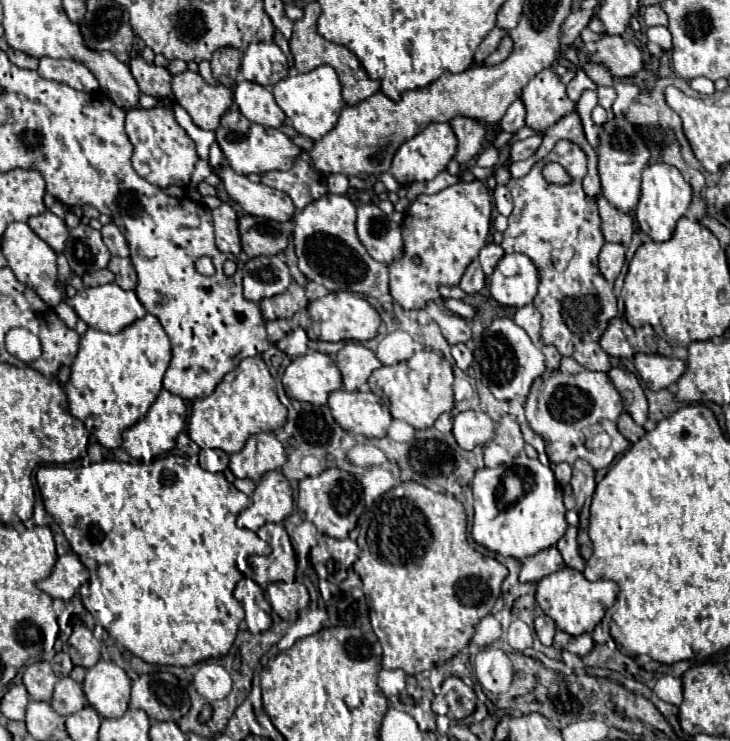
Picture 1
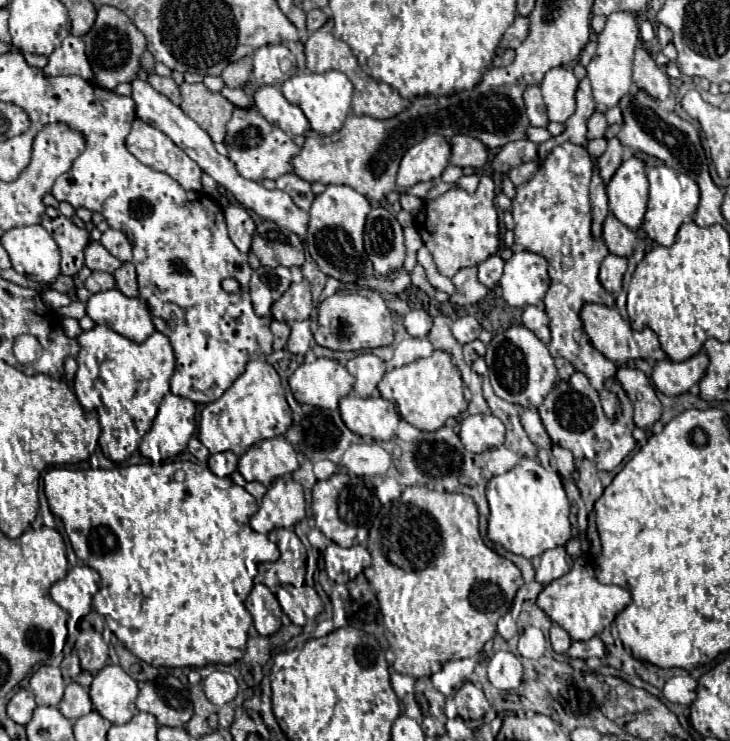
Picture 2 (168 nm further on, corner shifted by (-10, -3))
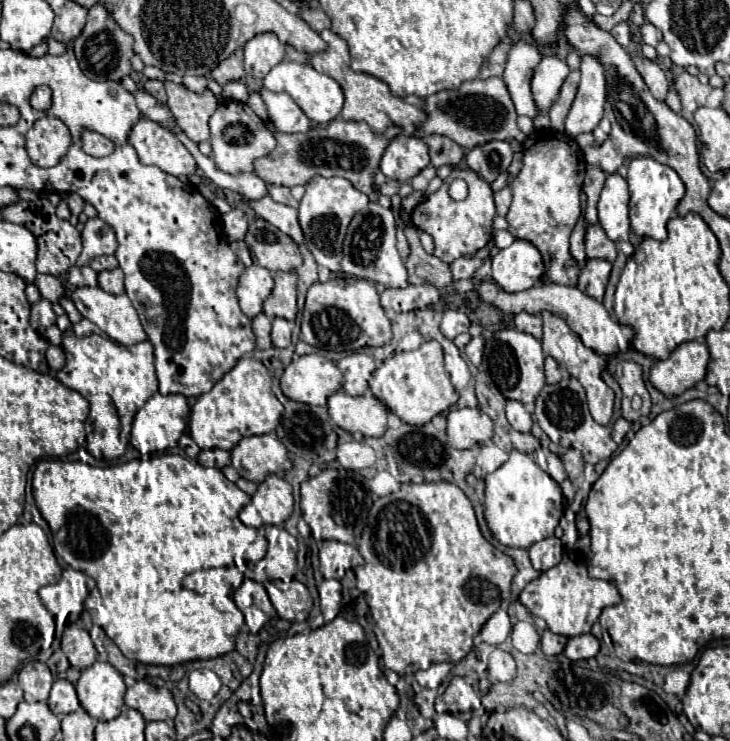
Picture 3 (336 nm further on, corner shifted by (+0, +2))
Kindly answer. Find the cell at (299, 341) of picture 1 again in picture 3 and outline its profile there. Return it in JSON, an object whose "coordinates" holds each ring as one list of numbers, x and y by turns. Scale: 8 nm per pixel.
{"coordinates":[[272,319,272,345,274,347,288,347,290,345,290,337,292,337,292,327,294,323,286,321,286,319]]}

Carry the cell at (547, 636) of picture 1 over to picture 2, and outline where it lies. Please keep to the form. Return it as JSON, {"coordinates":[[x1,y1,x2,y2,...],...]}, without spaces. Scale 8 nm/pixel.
{"coordinates":[[552,624,552,628,550,628,550,642,552,642,554,652,566,652,572,644,568,632,564,628,560,628,558,624]]}

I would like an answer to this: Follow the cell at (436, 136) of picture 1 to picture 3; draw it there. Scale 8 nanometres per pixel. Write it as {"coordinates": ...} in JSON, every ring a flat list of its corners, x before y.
{"coordinates":[[398,135,388,143,380,161,380,171,388,179,404,183,416,177,428,163,428,147,420,137]]}

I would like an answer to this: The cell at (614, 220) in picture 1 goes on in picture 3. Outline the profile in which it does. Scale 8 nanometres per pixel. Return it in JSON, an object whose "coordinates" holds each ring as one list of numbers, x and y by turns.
{"coordinates":[[598,223,586,229,584,245,586,245,588,259,606,259,610,263,616,259,616,243,612,243,606,237,606,233,602,231,602,227]]}

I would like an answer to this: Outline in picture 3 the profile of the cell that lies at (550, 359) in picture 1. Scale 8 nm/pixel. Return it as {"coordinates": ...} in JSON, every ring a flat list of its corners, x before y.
{"coordinates":[[546,357,546,383,554,385,560,381,560,377,562,377,562,371,560,371,558,363,552,357]]}

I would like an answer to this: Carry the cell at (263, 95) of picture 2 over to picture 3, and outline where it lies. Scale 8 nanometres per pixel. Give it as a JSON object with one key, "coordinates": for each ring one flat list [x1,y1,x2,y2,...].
{"coordinates":[[262,89,260,91,270,121,282,131,282,133,306,133,312,127,312,121,304,115,304,111,292,101,288,93,272,93]]}

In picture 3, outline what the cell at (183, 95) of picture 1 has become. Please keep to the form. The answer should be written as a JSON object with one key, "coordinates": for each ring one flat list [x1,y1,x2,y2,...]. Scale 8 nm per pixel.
{"coordinates":[[166,81,166,95,168,95,168,109,176,121,176,125,196,143,210,139,208,119,218,107,218,99,208,91,204,95,196,95,188,91,184,85,174,85]]}

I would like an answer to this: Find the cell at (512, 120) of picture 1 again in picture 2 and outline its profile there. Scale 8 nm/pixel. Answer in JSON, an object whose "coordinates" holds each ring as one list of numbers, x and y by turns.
{"coordinates":[[530,86,524,92,524,102,526,102,526,114,532,126,546,126,548,124,548,116,544,110,544,100,540,94,540,88]]}

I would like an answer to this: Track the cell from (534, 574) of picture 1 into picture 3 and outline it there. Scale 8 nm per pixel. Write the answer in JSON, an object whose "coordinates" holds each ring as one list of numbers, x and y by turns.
{"coordinates":[[546,537,528,549,530,561,532,561,534,569,538,569,538,571,546,571,546,569,558,565,562,559,562,551,564,551,564,547,558,537]]}

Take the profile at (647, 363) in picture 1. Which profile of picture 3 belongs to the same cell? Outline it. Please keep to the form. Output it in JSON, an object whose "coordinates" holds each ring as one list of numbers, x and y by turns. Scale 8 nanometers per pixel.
{"coordinates":[[686,341,668,359,656,361,650,371,650,383,666,397,676,397,706,377,708,361,710,353,706,343]]}

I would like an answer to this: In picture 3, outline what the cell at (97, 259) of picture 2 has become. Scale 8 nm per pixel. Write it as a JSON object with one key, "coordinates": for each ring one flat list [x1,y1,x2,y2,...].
{"coordinates":[[102,255,102,257,96,257,94,261,92,261,92,265,90,265,94,271,106,271,106,269,114,269,114,267,118,267,118,261,116,261,116,257,114,255]]}

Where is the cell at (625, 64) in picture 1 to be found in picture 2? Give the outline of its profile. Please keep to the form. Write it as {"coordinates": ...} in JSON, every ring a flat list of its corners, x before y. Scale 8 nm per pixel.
{"coordinates":[[636,48,636,68,634,68,634,86,644,90,656,100,664,100,670,94,670,80,656,66,652,56,644,48]]}

